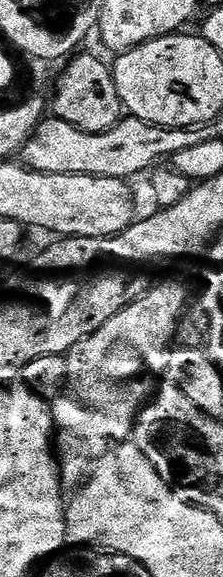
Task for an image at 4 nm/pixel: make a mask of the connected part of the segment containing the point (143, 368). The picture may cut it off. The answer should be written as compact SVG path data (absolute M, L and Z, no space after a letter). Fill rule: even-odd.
M162 280L155 288L147 287L142 295L124 306L100 330L88 334L66 353L68 374L60 395L53 401L54 426L56 429L56 455L62 470L62 482L74 490L85 481L90 469L111 448L131 439L134 423L143 404L151 395L152 387L146 381L149 372L166 371L166 354L172 347L170 339L178 328L182 311L186 308L186 288L178 280Z

